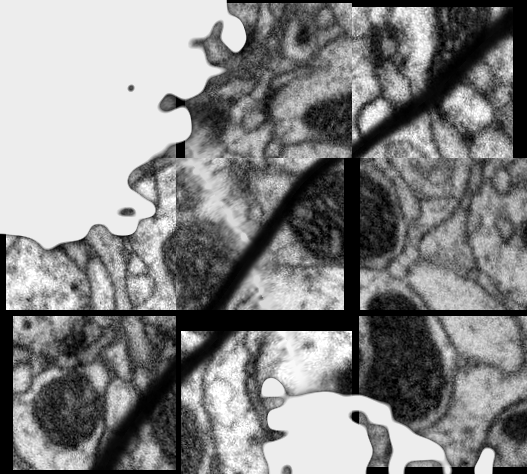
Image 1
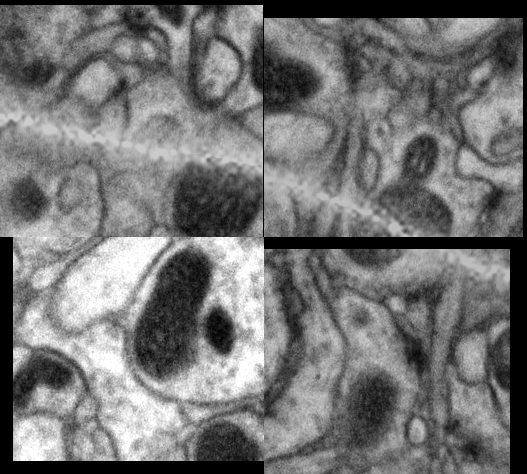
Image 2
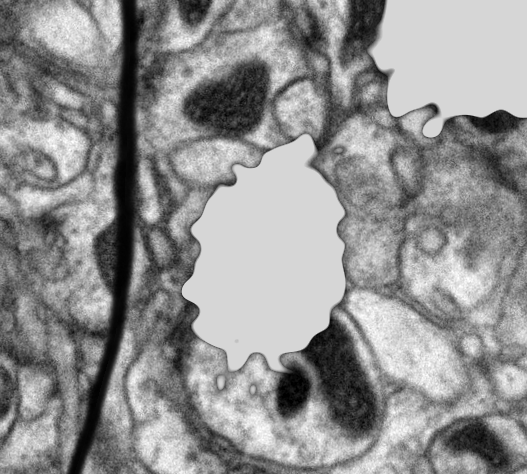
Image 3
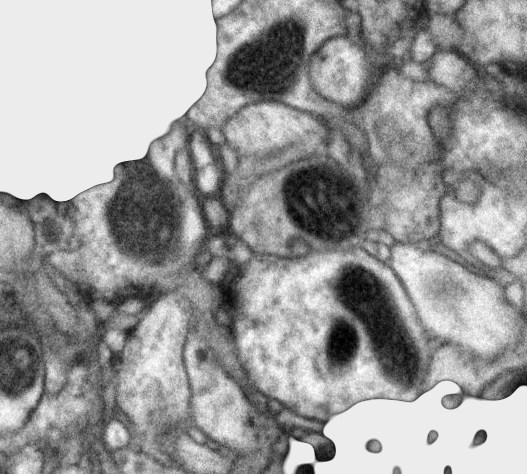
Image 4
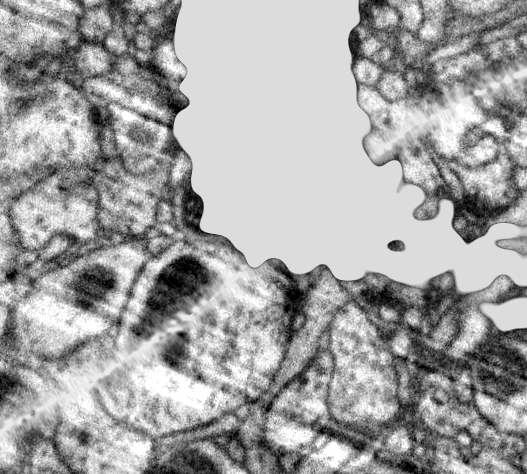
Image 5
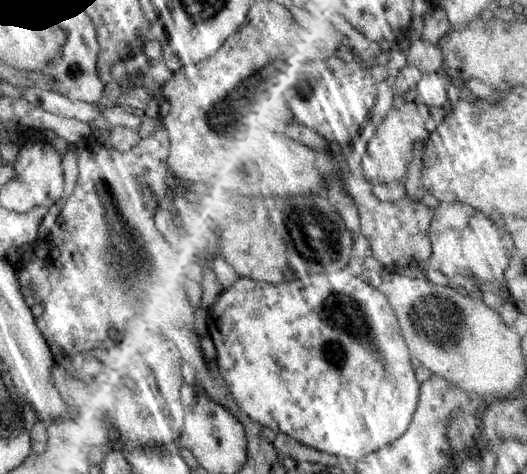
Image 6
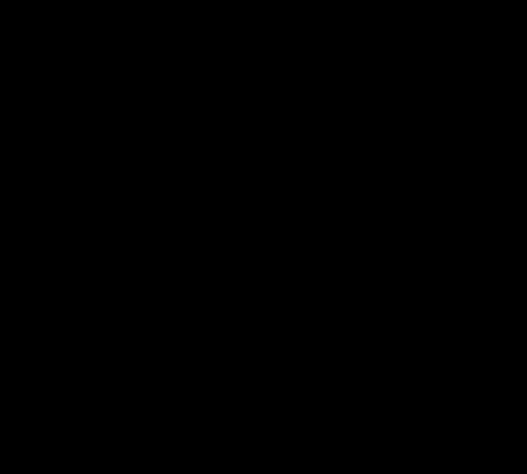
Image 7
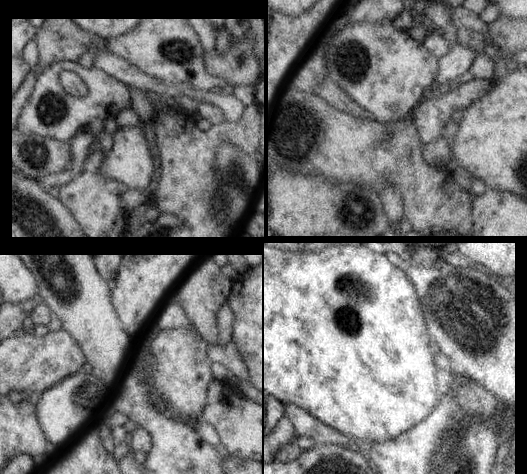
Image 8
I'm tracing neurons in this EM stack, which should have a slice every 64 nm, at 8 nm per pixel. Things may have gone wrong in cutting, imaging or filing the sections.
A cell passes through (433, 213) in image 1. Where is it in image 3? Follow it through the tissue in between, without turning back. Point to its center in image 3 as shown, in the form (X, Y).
(347, 229)

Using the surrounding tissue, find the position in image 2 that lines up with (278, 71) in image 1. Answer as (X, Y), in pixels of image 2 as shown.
(340, 38)

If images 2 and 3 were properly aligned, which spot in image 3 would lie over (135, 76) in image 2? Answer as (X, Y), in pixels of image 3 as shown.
(385, 119)

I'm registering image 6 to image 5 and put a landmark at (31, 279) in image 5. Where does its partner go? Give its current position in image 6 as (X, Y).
(500, 310)

